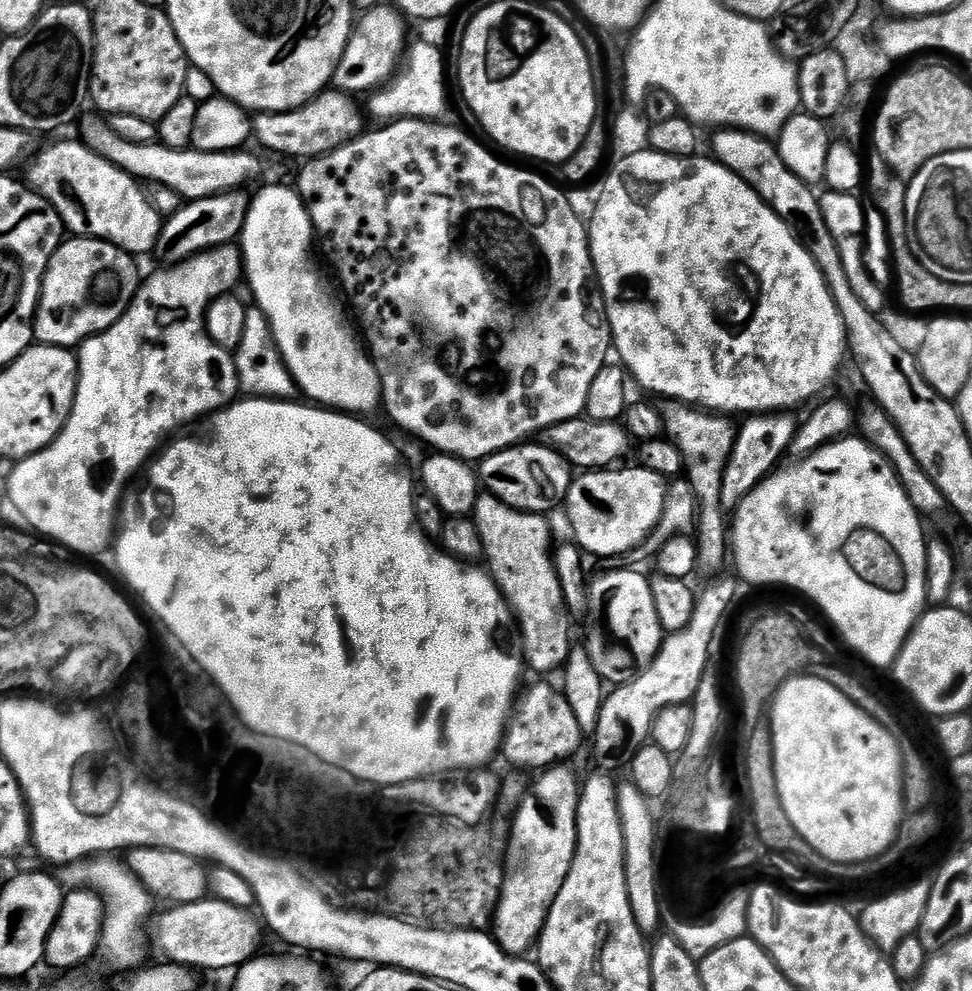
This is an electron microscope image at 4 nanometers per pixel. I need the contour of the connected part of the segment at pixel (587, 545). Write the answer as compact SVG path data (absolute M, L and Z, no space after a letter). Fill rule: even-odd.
M616 466L611 470L588 470L583 474L577 475L573 479L571 486L568 488L568 499L566 501L566 509L568 508L568 524L572 527L572 532L576 535L574 538L575 543L579 545L585 553L593 552L594 555L600 556L599 558L619 558L629 552L633 552L636 548L639 548L641 544L647 540L648 535L656 529L658 522L662 518L662 510L664 509L664 499L668 493L666 487L665 477L660 476L654 470L643 466L635 466L636 468L620 468L624 466Z

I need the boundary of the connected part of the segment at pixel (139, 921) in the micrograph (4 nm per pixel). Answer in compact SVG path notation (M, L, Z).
M100 854L95 858L78 858L59 869L58 879L65 889L93 892L104 904L104 925L100 935L99 955L112 968L136 970L144 960L144 923L148 920L150 893L135 872L120 858Z

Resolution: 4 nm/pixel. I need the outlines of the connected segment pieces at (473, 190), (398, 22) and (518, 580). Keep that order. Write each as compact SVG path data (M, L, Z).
M401 118L385 123L380 126L384 128L377 132L365 131L349 144L343 144L324 156L309 159L305 163L308 165L300 172L298 191L308 208L308 217L312 219L319 247L320 244L324 247L348 295L347 303L350 308L352 303L360 319L358 328L380 379L383 411L388 411L389 418L398 427L425 440L437 453L479 462L487 456L493 456L495 452L525 443L558 422L577 419L584 412L586 394L590 394L590 382L594 382L598 370L609 363L614 345L604 309L604 296L600 293L599 283L594 282L588 229L585 221L580 221L579 214L572 209L571 202L538 173L503 164L462 129L440 123L444 122Z
M395 7L369 8L361 16L364 17L361 20L359 17L358 23L353 27L352 36L338 62L334 77L335 87L339 91L349 94L368 91L371 93L373 90L379 89L385 82L391 81L397 71L396 63L399 62L400 55L403 52L405 55L406 52L406 44L404 48L404 23L406 20Z
M482 494L476 500L474 519L478 534L482 534L487 571L518 617L518 632L524 635L522 656L527 667L536 672L563 669L574 640L563 588L556 573L552 532L544 521L547 519L535 512L520 512L491 494Z

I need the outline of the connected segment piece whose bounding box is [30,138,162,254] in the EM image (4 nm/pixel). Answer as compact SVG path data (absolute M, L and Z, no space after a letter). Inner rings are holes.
M79 139L64 140L31 161L31 187L41 192L60 215L73 237L108 240L129 254L151 253L156 247L162 217L135 176L94 154Z

